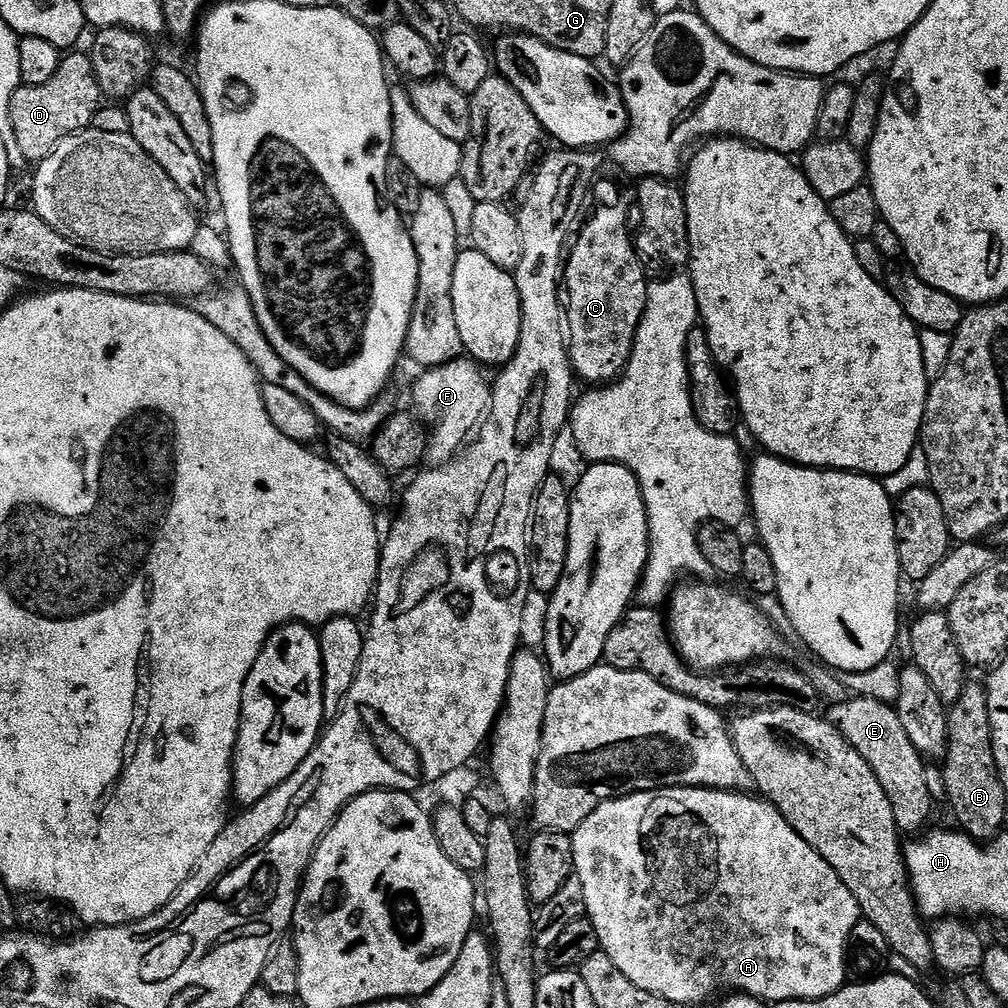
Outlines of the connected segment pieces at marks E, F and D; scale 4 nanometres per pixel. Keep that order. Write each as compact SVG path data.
M853 695L851 699L841 704L831 705L828 710L829 712L826 712L828 721L848 739L850 746L854 746L858 754L862 754L862 758L866 758L870 770L874 770L874 778L878 778L882 790L886 790L886 798L890 798L890 806L896 815L897 829L904 834L907 832L914 834L923 829L925 827L923 824L927 822L928 815L932 812L932 792L928 789L928 776L924 773L926 760L918 750L914 750L914 742L910 742L906 729L902 727L902 722L898 722L895 707L883 704L880 700L872 700L869 696Z
M461 358L419 373L420 377L412 388L412 400L422 415L429 416L436 423L436 429L433 430L432 436L430 432L430 439L426 444L427 455L436 459L433 461L451 460L461 451L470 433L487 413L490 407L490 384L489 381L484 381L484 376L479 371L483 372L471 359Z
M75 52L68 54L73 56L65 55L61 59L50 82L42 82L42 86L33 88L21 86L10 102L11 139L15 151L17 148L31 162L46 159L61 140L85 131L102 107L102 93L92 69L91 55Z

